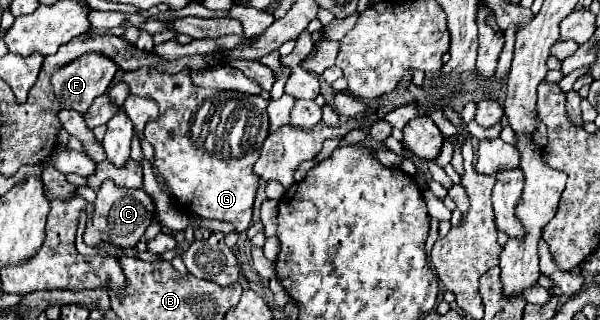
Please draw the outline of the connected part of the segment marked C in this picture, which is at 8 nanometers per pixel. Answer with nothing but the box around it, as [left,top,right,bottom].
[84,180,154,248]

